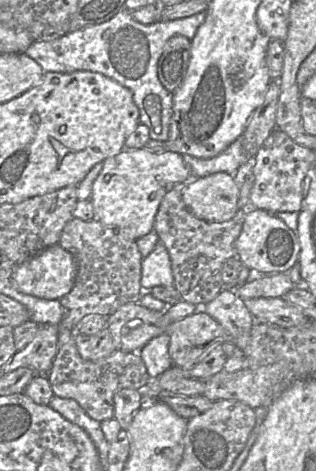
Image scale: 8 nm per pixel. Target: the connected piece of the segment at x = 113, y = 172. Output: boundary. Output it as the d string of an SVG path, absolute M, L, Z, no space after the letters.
M145 148L126 149L104 160L98 177L92 185L91 202L94 208L94 219L108 227L115 227L127 239L136 241L138 238L154 230L154 221L161 200L172 187L191 176L190 169L185 164L182 155L166 150L155 153Z

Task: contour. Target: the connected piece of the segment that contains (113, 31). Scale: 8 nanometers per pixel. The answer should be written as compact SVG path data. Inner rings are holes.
M125 8L104 23L84 27L52 41L35 41L25 54L34 59L45 74L92 71L127 87L139 109L140 123L149 128L150 139L165 142L169 137L173 98L158 78L158 61L172 36L180 34L192 40L205 18L206 12L203 11L185 18L144 25L136 21L132 12Z

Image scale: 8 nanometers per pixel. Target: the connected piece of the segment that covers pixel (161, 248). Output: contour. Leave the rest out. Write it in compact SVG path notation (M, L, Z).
M158 240L152 252L141 262L141 287L173 286L171 260L166 247Z

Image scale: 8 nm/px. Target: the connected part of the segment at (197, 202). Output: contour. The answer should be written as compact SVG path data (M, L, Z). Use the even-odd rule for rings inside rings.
M217 172L186 185L182 200L196 218L224 222L232 219L238 211L239 190L234 175Z

